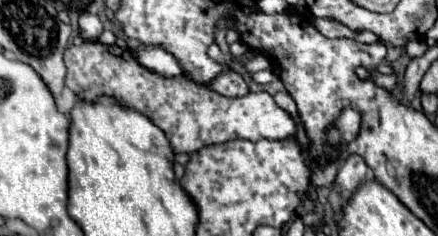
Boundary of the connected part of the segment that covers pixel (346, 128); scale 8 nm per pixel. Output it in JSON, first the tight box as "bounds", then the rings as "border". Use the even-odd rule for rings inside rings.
{"bounds":[328,107,360,147],"border":[[[346,107],[346,111],[342,111],[338,121],[328,131],[328,143],[332,147],[336,147],[340,141],[348,143],[350,139],[354,139],[354,135],[358,135],[358,127],[360,127],[360,115],[358,115],[358,111]]]}

